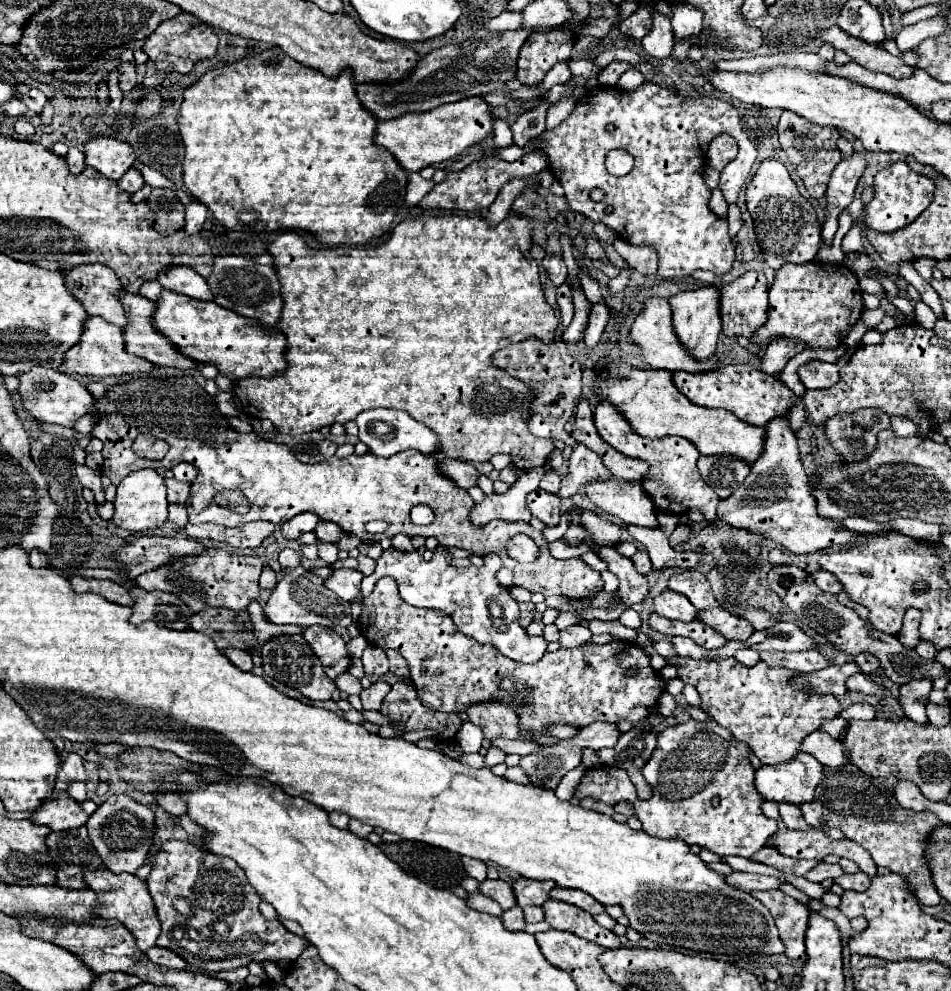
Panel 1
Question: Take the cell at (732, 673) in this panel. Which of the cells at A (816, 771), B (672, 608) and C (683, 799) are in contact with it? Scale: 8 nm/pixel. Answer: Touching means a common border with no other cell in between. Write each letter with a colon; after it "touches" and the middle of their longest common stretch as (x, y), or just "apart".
A: touches (783, 761)
B: apart
C: touches (733, 735)

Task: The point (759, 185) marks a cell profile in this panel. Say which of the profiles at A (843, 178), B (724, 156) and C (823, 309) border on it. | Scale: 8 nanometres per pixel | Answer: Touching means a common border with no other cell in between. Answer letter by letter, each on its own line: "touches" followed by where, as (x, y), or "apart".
A: touches (820, 232)
B: apart
C: touches (795, 263)

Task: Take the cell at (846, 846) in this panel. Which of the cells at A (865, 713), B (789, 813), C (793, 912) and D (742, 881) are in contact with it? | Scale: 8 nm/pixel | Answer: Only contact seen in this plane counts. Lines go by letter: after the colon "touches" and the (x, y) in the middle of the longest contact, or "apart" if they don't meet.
A: apart
B: touches (797, 829)
C: apart
D: apart

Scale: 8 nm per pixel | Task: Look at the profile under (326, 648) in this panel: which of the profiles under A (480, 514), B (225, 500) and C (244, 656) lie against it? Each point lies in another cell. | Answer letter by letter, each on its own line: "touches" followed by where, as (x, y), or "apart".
A: apart
B: apart
C: apart

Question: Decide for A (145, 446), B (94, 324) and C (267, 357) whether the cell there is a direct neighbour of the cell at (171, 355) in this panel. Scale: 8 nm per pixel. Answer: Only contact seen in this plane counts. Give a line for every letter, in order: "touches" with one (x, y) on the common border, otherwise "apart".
A: apart
B: touches (134, 353)
C: touches (169, 339)

